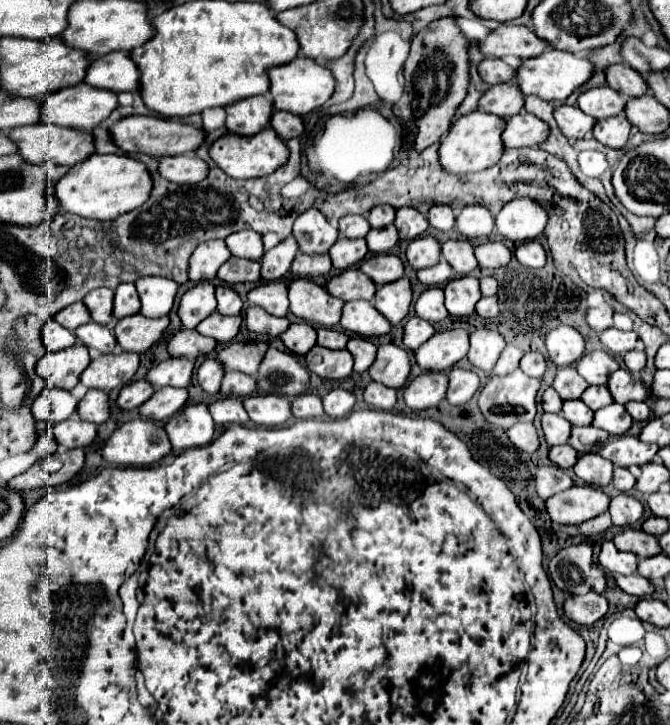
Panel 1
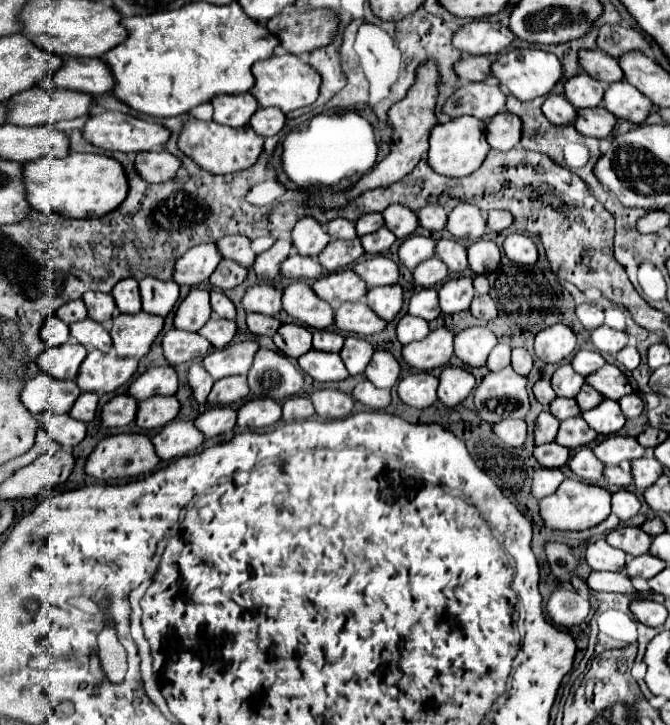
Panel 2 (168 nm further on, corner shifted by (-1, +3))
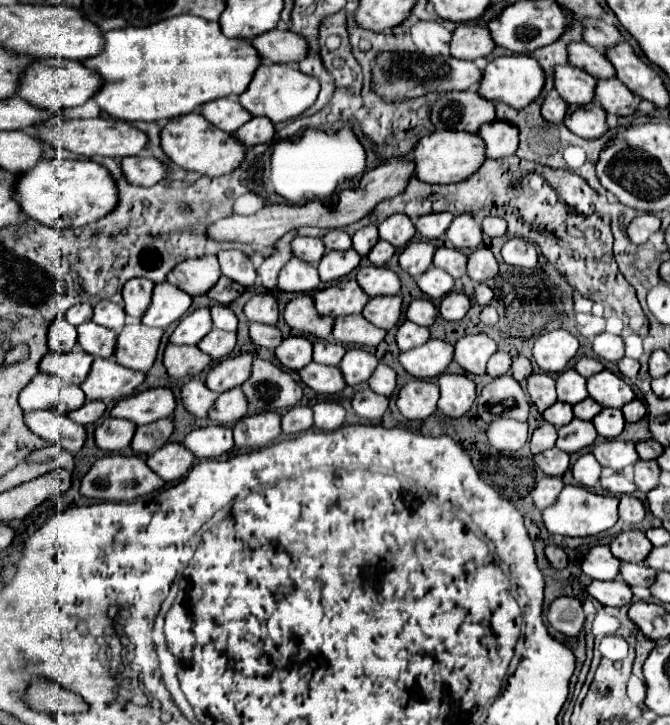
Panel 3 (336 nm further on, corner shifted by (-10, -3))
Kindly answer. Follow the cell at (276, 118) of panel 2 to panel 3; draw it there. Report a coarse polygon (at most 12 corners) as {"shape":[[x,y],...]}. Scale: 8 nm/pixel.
{"shape":[[252,118],[238,128],[244,146],[266,144],[276,130],[270,120]]}

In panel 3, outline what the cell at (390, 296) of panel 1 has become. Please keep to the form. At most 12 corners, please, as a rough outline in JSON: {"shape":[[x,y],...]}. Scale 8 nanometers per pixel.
{"shape":[[402,294],[370,298],[368,322],[392,330],[402,314]]}

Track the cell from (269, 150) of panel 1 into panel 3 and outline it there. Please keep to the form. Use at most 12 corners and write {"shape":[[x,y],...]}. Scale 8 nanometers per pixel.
{"shape":[[196,112],[162,128],[174,164],[230,174],[246,146]]}

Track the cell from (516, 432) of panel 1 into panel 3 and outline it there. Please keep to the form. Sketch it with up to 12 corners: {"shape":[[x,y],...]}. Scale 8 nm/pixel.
{"shape":[[502,418],[488,428],[488,442],[516,452],[528,440],[528,424]]}

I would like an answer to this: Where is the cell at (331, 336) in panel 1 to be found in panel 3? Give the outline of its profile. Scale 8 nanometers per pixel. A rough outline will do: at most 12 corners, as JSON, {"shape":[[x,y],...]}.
{"shape":[[314,344],[314,362],[338,366],[346,348],[342,344]]}

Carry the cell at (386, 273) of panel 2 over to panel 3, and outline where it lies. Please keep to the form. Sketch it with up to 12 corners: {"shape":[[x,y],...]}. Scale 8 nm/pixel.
{"shape":[[362,266],[360,288],[370,296],[398,294],[400,278],[386,266]]}

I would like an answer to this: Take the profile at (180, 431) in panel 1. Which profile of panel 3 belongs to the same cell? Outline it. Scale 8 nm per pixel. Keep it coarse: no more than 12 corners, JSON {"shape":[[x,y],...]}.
{"shape":[[168,442],[146,462],[164,482],[192,468],[196,456]]}

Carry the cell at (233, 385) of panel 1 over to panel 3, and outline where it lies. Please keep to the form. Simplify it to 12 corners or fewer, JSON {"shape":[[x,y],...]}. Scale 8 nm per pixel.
{"shape":[[242,388],[218,396],[208,418],[232,426],[248,412]]}

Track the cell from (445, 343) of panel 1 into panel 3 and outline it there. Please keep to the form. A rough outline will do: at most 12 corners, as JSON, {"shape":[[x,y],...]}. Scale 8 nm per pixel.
{"shape":[[446,340],[400,354],[414,378],[436,378],[454,360]]}

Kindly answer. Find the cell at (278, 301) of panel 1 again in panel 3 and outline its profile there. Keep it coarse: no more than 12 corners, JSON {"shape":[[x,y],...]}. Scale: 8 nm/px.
{"shape":[[256,294],[244,306],[250,322],[276,324],[278,302]]}

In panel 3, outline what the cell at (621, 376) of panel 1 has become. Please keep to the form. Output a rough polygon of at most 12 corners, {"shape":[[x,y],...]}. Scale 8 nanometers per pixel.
{"shape":[[610,370],[588,378],[588,394],[604,408],[636,398],[632,386]]}

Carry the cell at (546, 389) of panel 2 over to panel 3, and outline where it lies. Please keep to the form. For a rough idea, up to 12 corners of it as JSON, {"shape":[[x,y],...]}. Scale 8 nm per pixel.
{"shape":[[532,374],[526,392],[540,412],[550,408],[558,396],[554,380]]}

